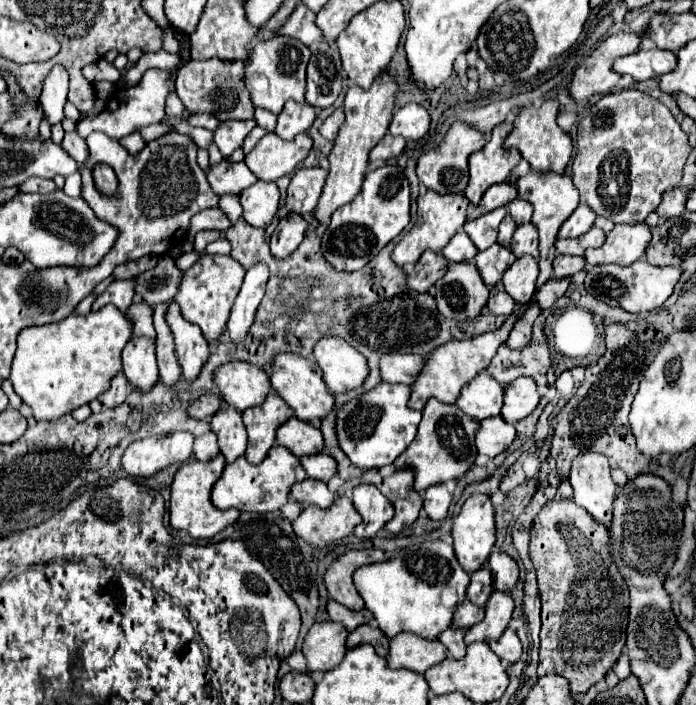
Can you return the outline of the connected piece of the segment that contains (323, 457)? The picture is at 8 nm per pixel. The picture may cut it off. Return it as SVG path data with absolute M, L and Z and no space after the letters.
M318 452L314 456L304 456L304 458L300 458L300 462L302 462L302 468L306 470L306 474L314 480L328 482L336 474L336 460L332 456L328 456L326 452Z

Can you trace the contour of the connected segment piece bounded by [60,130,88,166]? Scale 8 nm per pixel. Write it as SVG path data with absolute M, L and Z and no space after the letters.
M74 130L74 132L66 132L60 146L78 162L78 166L80 166L80 164L86 160L86 156L88 156L88 146L86 146L84 138L78 136L76 130Z

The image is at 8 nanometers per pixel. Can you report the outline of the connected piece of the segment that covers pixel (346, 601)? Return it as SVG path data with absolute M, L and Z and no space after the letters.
M372 548L372 550L348 550L342 556L338 556L328 566L328 570L324 574L324 584L328 588L330 598L344 604L346 608L352 608L352 610L364 608L364 600L360 598L360 594L354 588L352 574L360 566L382 562L382 560L386 560L386 556L382 550L376 550L376 548Z

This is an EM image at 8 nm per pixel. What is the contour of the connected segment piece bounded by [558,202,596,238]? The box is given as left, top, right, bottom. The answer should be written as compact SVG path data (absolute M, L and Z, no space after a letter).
M580 202L580 206L572 212L572 216L562 224L558 238L564 238L564 236L578 238L578 236L582 236L584 232L588 232L592 228L594 218L596 218L596 214L584 202Z

